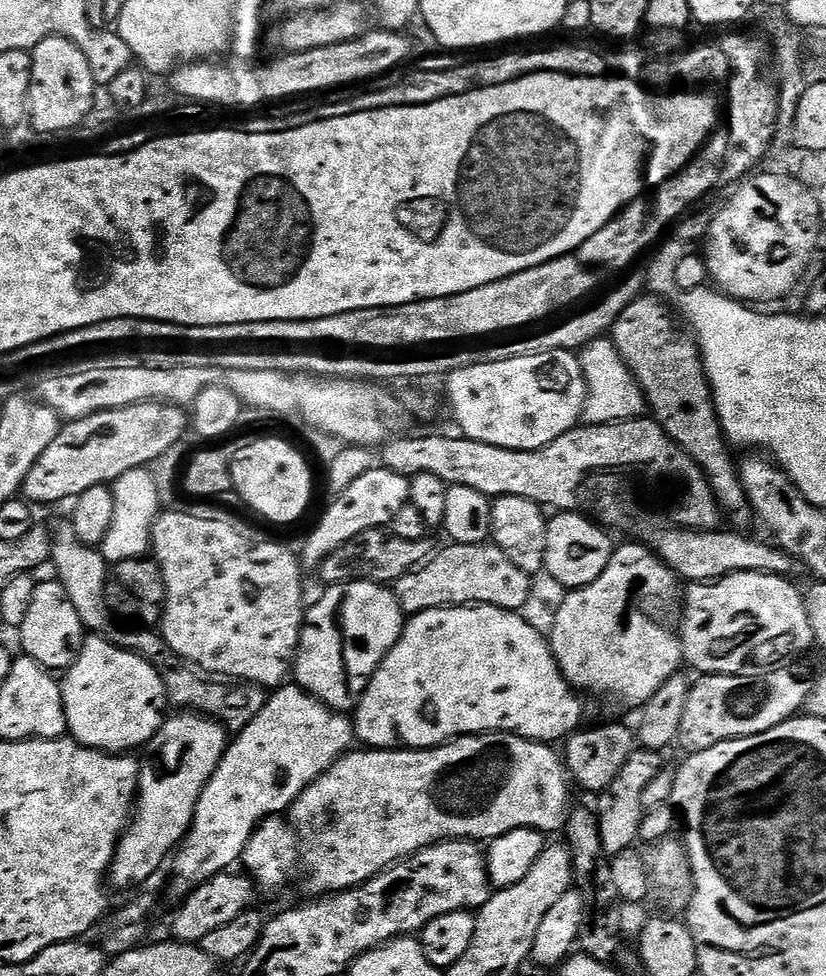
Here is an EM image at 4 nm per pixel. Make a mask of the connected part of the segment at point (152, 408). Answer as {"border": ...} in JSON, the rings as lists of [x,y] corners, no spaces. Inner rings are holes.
{"border":[[[155,402],[111,408],[81,420],[69,420],[54,442],[46,446],[42,458],[34,462],[30,474],[26,474],[23,499],[32,506],[56,504],[59,500],[75,501],[91,487],[111,485],[130,470],[151,466],[170,446],[185,439],[189,428],[190,416],[183,407]]]}

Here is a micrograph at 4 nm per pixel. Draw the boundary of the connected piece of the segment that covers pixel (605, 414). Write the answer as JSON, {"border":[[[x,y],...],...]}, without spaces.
{"border":[[[601,338],[593,344],[585,344],[579,358],[588,387],[582,417],[584,424],[614,424],[618,420],[634,420],[645,415],[644,391],[632,376],[632,371],[624,365],[624,359],[611,339]]]}

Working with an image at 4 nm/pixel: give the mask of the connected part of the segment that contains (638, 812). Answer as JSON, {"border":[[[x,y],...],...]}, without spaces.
{"border":[[[649,748],[634,750],[630,754],[630,758],[626,758],[626,766],[622,766],[622,770],[618,770],[618,778],[614,778],[614,782],[610,782],[607,790],[599,793],[600,841],[604,847],[603,855],[605,857],[613,858],[631,849],[637,843],[640,824],[646,813],[642,802],[642,790],[646,790],[646,786],[650,786],[650,782],[654,782],[654,778],[658,778],[658,774],[665,767],[664,758],[661,753],[651,752]]]}

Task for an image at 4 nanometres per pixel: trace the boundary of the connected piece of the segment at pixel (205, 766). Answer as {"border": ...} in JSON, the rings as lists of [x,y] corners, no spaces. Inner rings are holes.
{"border":[[[187,710],[181,711],[180,716],[169,715],[158,734],[146,746],[148,757],[140,760],[140,777],[138,778],[138,792],[134,805],[134,815],[124,835],[116,843],[116,857],[112,859],[110,869],[110,884],[116,888],[132,888],[135,884],[144,884],[164,864],[164,859],[171,857],[177,851],[181,840],[187,836],[194,810],[198,806],[198,798],[202,798],[202,790],[206,782],[218,770],[224,757],[224,751],[230,743],[229,733],[219,720],[210,716],[197,714]]]}

